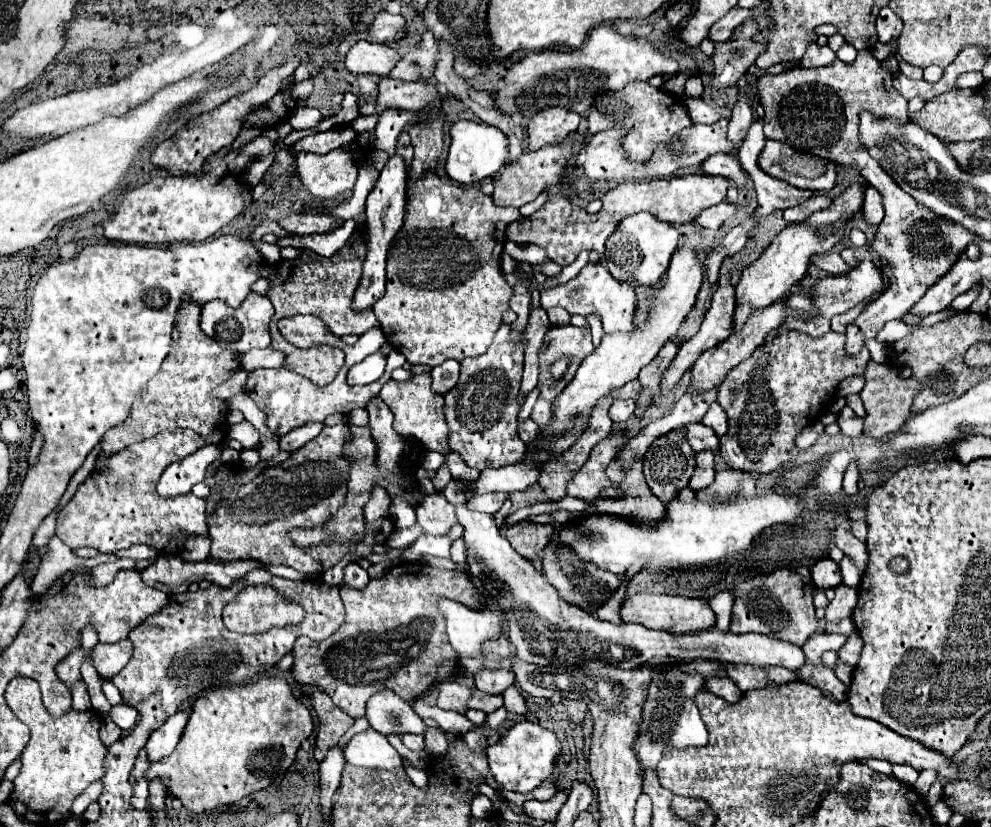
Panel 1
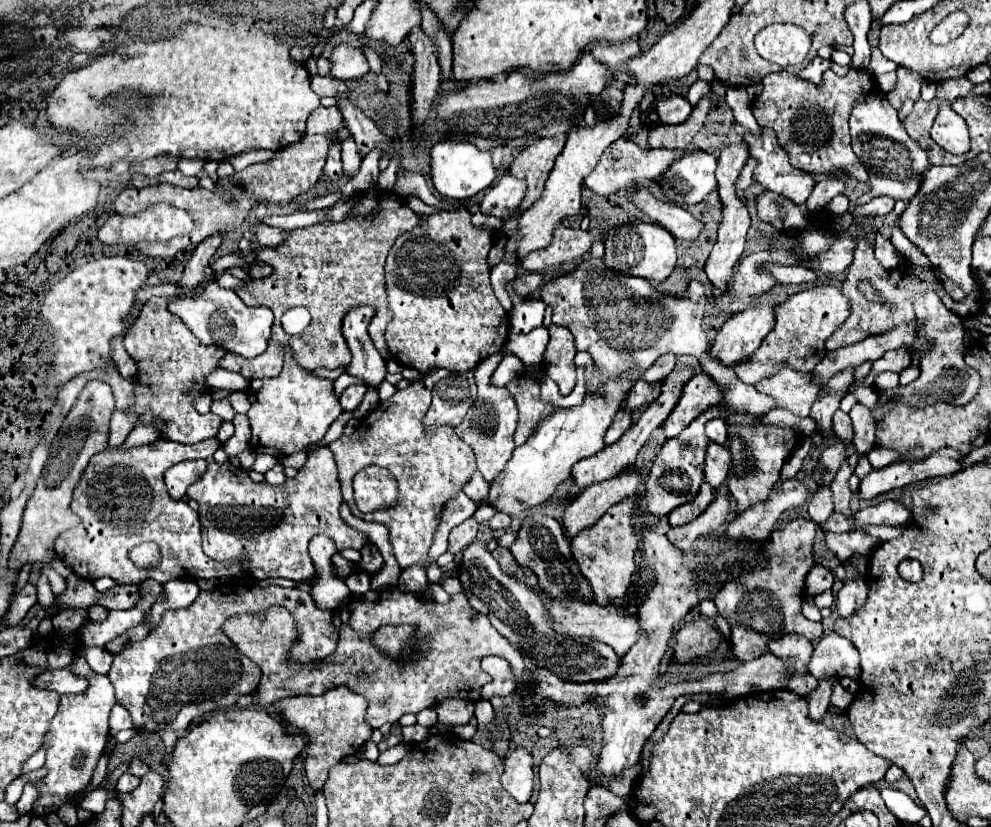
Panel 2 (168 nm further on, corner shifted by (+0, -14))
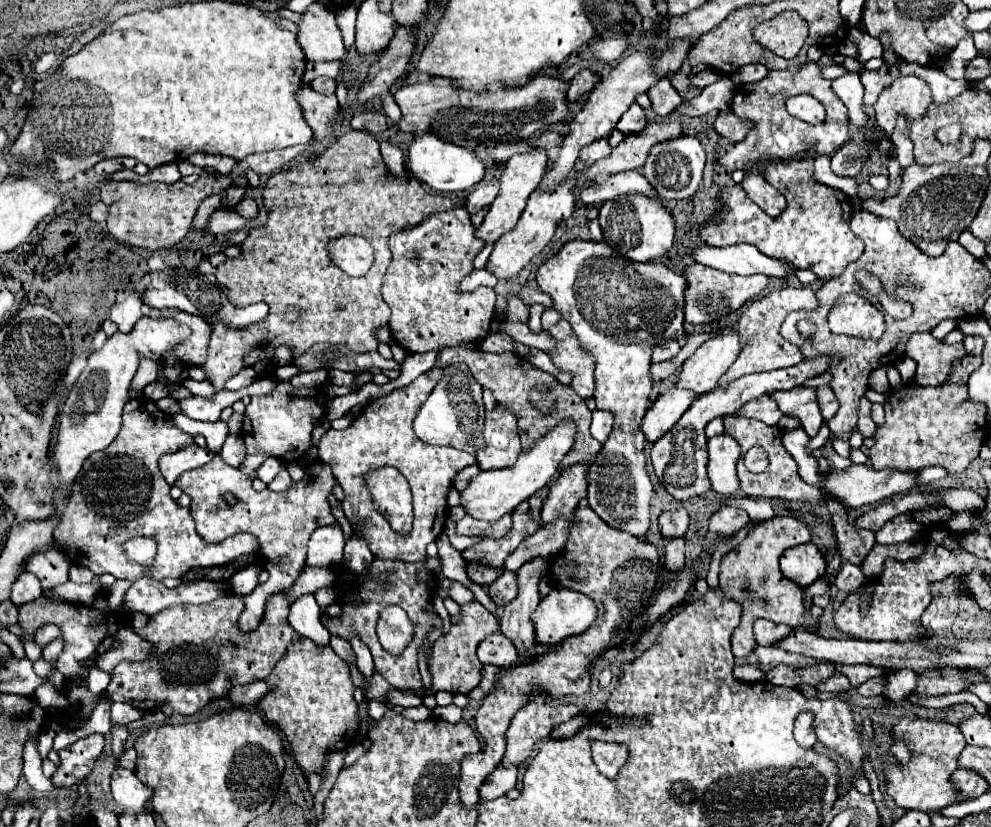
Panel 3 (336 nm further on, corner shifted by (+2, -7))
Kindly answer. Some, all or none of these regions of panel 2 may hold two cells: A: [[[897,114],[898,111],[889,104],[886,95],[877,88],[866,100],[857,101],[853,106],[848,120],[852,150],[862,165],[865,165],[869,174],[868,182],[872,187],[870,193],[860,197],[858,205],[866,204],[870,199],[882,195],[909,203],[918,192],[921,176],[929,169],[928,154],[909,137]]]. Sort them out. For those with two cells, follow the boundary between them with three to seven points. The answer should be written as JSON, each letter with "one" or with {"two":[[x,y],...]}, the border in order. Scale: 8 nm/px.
{"A":"one"}

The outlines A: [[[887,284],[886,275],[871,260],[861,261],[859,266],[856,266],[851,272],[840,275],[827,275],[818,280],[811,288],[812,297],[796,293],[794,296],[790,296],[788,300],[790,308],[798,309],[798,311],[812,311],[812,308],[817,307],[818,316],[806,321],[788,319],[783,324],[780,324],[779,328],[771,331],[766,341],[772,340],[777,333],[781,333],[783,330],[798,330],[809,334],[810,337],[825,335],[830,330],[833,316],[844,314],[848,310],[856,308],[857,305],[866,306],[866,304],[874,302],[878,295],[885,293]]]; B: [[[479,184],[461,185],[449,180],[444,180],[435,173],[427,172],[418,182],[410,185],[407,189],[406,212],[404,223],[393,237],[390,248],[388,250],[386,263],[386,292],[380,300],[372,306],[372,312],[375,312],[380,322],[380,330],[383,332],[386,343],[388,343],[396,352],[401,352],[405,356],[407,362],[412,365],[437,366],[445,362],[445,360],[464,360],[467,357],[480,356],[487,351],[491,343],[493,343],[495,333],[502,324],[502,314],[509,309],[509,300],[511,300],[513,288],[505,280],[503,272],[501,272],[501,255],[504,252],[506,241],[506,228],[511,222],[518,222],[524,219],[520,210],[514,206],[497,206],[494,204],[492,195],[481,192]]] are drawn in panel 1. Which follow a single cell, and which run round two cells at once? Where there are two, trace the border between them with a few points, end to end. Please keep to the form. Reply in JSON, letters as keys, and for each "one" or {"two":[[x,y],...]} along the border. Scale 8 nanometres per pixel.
{"A":"one","B":"one"}

